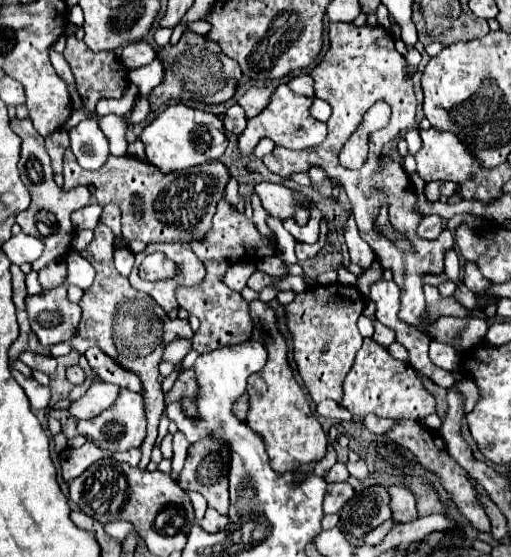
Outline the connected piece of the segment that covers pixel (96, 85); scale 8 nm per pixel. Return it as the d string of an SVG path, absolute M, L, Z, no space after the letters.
M65 34L65 36L67 36L67 48L65 48L63 56L65 56L65 60L69 62L69 66L73 70L77 92L83 98L82 109L73 109L69 120L65 123L64 129L69 131L91 114L96 114L95 107L97 101L101 100L101 98L117 98L117 100L123 98L125 88L129 86L129 80L127 80L127 68L115 56L115 52L97 52L95 54L95 52L89 52L89 48L85 46L85 42L77 40L75 34Z

